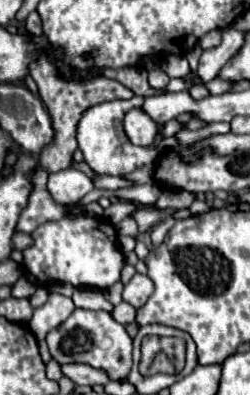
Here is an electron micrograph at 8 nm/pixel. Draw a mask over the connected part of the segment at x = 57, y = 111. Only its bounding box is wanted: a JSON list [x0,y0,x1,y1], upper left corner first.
[29,55,131,173]

